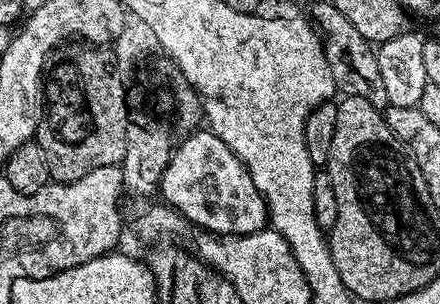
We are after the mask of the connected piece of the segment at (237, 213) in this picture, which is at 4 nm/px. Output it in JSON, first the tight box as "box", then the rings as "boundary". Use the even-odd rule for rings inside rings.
{"box":[160,128,269,235],"boundary":[[[208,128],[194,129],[184,137],[163,172],[160,197],[180,211],[187,223],[210,234],[243,235],[266,229],[269,210],[259,188],[255,188],[255,180],[251,180],[251,172],[247,172],[239,156]]]}

